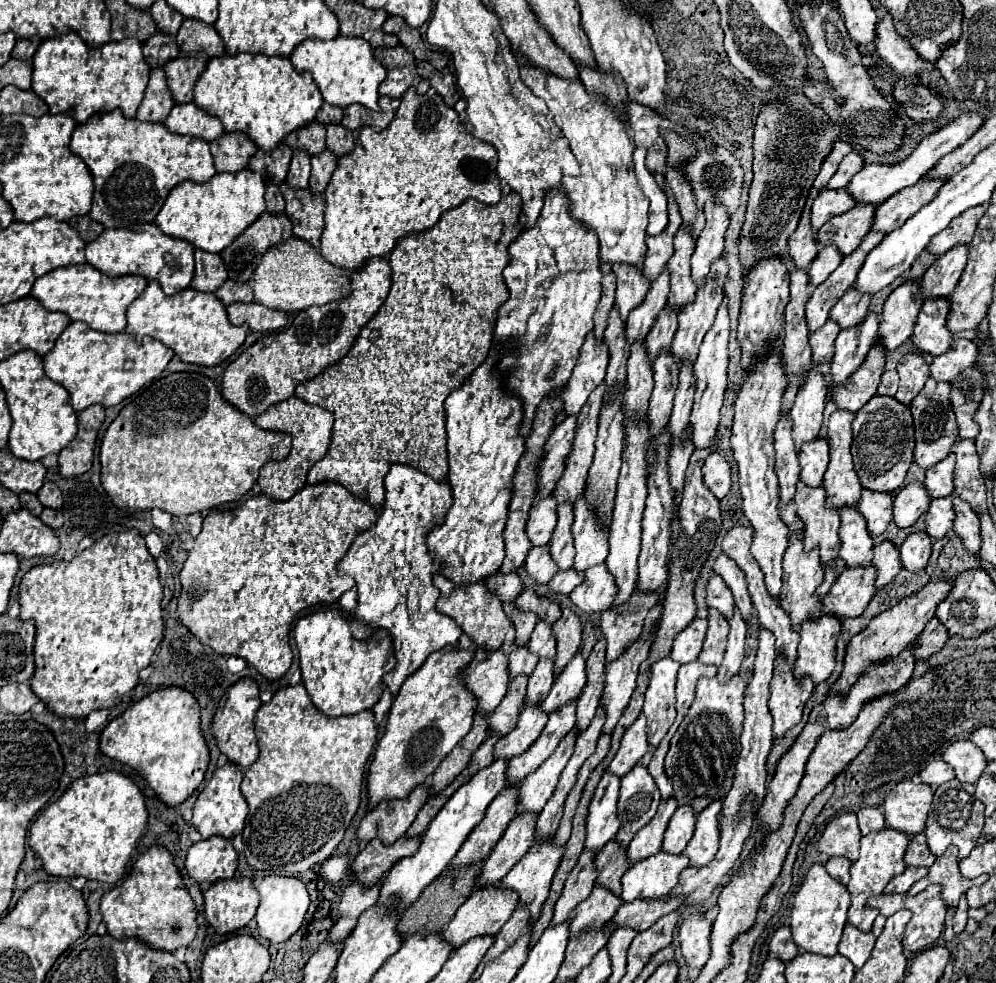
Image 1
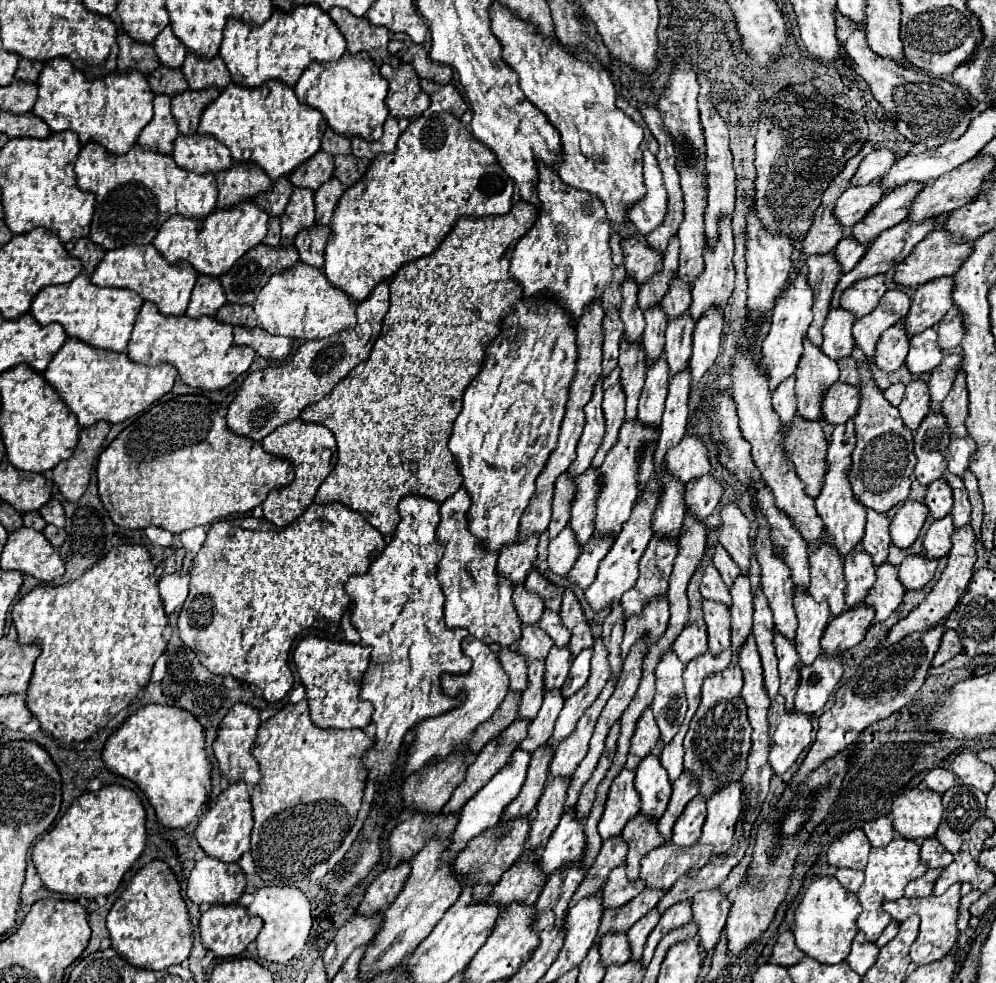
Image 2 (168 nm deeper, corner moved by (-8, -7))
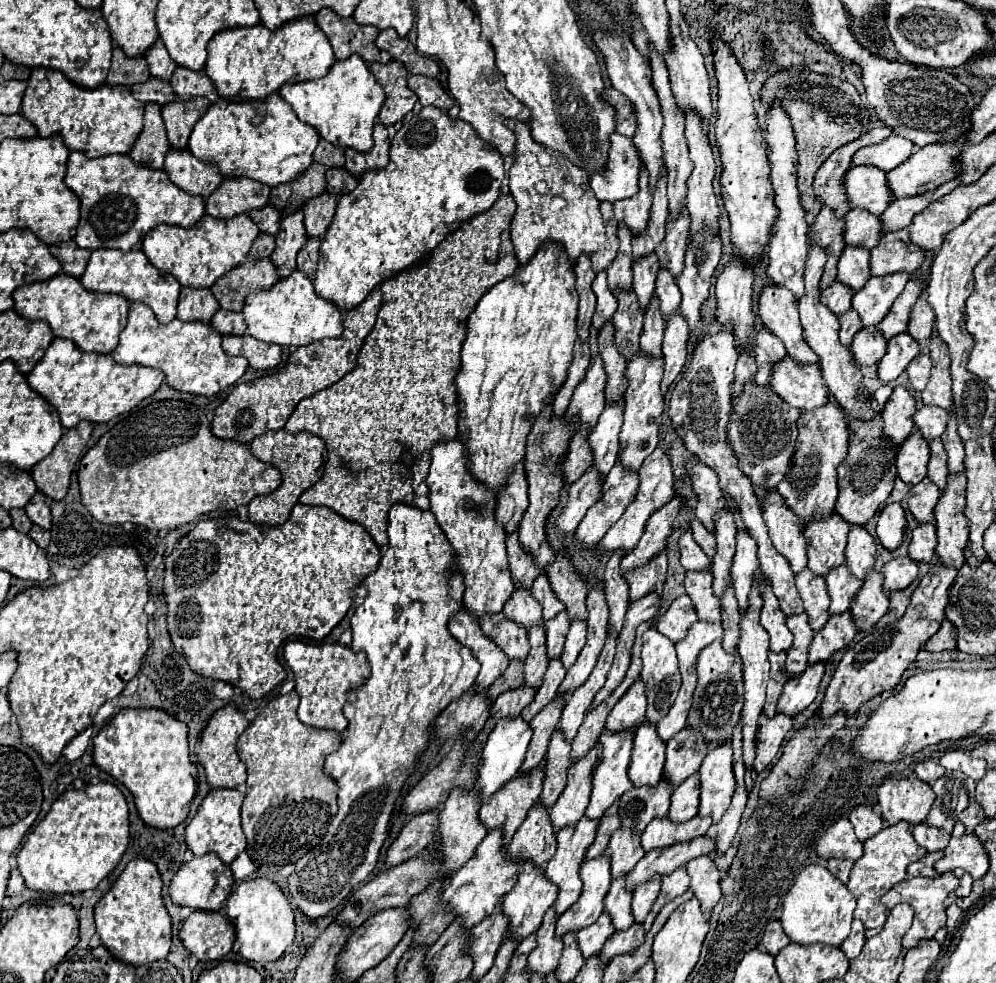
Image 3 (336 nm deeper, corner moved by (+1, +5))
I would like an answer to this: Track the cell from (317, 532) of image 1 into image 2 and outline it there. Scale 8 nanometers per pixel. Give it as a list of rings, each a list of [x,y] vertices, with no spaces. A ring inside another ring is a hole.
[[[312,503],[298,519],[294,519],[290,525],[286,527],[276,527],[274,523],[268,523],[266,519],[258,519],[258,517],[242,517],[242,519],[226,519],[226,521],[216,521],[212,523],[212,527],[208,529],[208,537],[206,537],[206,543],[202,545],[202,549],[196,553],[194,557],[194,565],[192,565],[192,579],[190,579],[190,595],[180,611],[180,617],[178,617],[178,629],[180,629],[180,639],[192,649],[196,651],[200,663],[204,663],[204,667],[208,667],[208,671],[216,673],[216,675],[232,675],[240,681],[246,681],[246,683],[254,683],[256,687],[262,689],[264,693],[264,699],[274,703],[274,701],[280,701],[292,687],[294,683],[294,675],[290,671],[290,665],[288,665],[288,653],[290,653],[290,647],[294,643],[294,639],[306,631],[306,629],[324,629],[328,627],[330,631],[334,627],[338,627],[342,615],[348,611],[348,607],[352,605],[352,599],[348,597],[348,593],[344,591],[344,583],[350,575],[360,575],[360,573],[366,573],[368,571],[368,565],[370,561],[380,555],[380,551],[386,547],[386,541],[382,537],[382,533],[372,527],[368,521],[364,521],[364,517],[358,513],[358,511],[352,511],[350,507],[342,505],[342,503],[324,503],[324,505],[318,505],[318,503]]]

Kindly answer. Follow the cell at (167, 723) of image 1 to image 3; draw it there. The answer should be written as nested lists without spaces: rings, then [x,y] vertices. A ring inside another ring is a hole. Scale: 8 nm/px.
[[[121,709],[93,739],[93,763],[123,783],[133,799],[141,821],[155,829],[173,829],[189,815],[191,799],[197,791],[197,767],[189,759],[187,725],[159,709]]]

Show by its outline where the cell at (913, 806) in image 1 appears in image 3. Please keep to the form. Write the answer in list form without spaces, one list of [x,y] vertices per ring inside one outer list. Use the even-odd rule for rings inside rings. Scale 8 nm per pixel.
[[[885,779],[877,789],[879,805],[887,825],[907,821],[919,825],[935,801],[933,789],[919,779]]]

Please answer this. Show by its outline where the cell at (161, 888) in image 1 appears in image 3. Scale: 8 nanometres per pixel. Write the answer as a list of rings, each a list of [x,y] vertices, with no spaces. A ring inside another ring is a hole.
[[[139,857],[131,861],[111,889],[95,905],[95,927],[101,945],[127,965],[147,965],[165,959],[171,949],[171,917],[161,897],[161,877],[155,863]]]

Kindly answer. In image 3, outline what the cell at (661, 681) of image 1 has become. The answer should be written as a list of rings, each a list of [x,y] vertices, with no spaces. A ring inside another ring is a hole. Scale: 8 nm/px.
[[[647,629],[643,633],[641,659],[643,659],[641,679],[645,681],[645,695],[647,695],[647,721],[659,723],[667,715],[667,711],[671,709],[671,705],[675,701],[675,695],[681,687],[681,675],[679,675],[679,667],[677,667],[675,643],[671,643],[671,639],[661,635],[657,629]]]

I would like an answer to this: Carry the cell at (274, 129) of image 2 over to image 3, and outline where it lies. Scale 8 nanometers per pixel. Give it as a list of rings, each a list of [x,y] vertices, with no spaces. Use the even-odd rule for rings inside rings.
[[[279,93],[263,103],[229,103],[219,99],[195,123],[189,137],[189,151],[199,161],[215,163],[221,177],[255,179],[267,187],[277,187],[295,181],[313,163],[313,151],[319,143],[315,127],[299,121],[295,111],[283,101]]]

